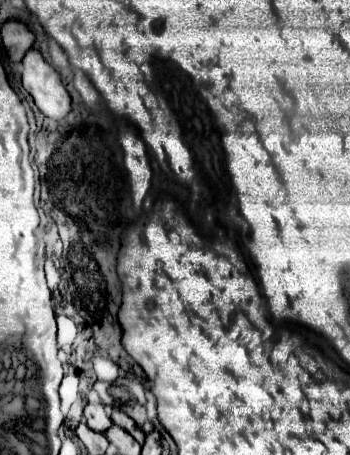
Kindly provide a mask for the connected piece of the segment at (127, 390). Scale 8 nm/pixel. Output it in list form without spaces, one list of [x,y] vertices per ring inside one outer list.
[[[98,381],[94,385],[104,401],[104,405],[110,405],[118,411],[124,411],[126,415],[130,415],[138,427],[144,433],[150,433],[154,427],[146,417],[146,395],[144,395],[144,387],[138,381],[124,381],[124,383],[102,383]]]

